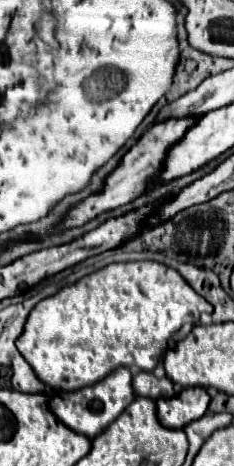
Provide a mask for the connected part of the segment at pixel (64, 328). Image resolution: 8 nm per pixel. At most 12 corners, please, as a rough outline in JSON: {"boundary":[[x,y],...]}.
{"boundary":[[158,261],[110,263],[28,315],[16,347],[76,391],[152,371],[212,305]]}

